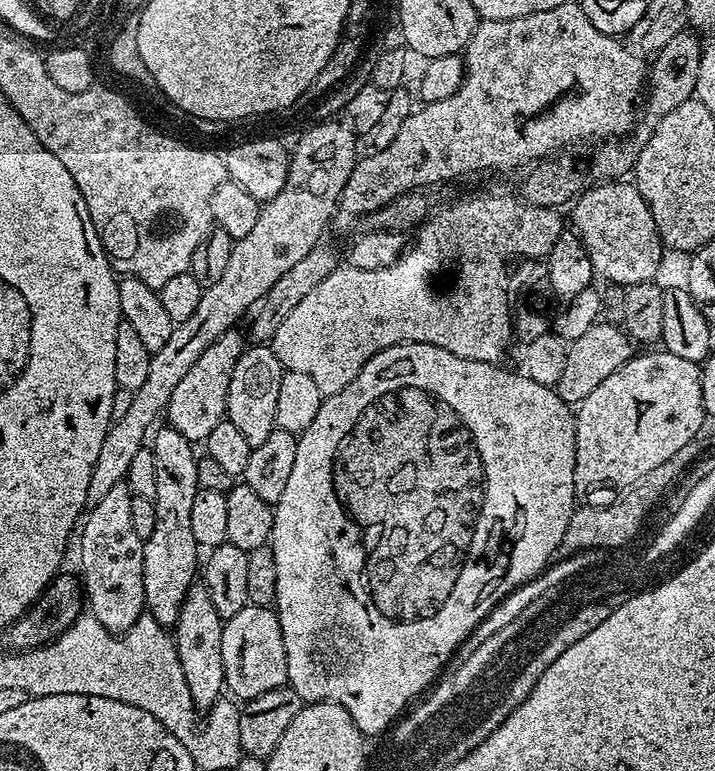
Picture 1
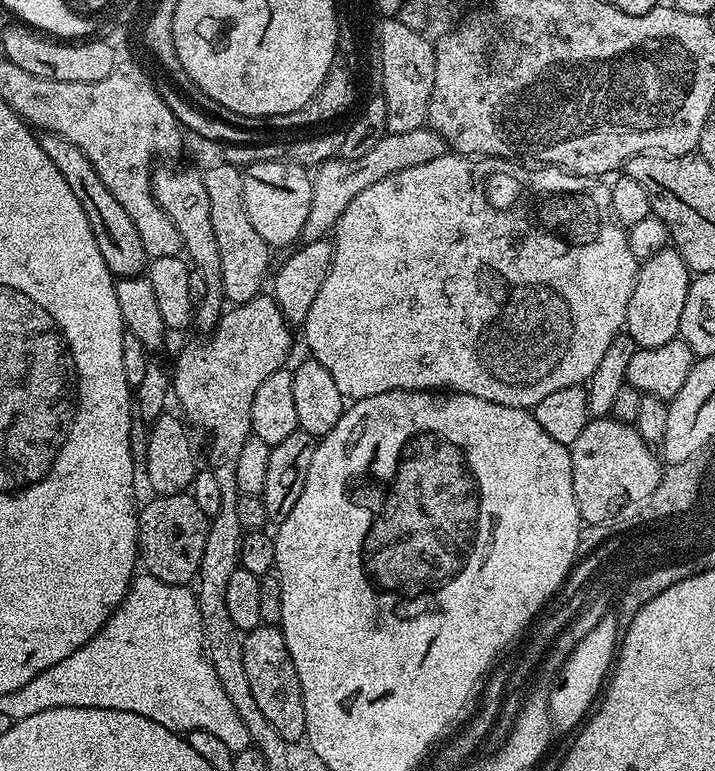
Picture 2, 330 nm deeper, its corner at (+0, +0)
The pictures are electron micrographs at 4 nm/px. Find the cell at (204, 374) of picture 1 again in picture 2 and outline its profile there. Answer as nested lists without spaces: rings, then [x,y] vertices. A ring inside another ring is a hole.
[[[431,126],[418,130],[409,130],[403,134],[388,132],[374,146],[374,150],[362,154],[362,158],[346,160],[337,158],[328,160],[315,169],[312,176],[312,197],[310,198],[310,214],[306,214],[306,226],[303,239],[323,240],[335,229],[338,218],[342,218],[342,210],[366,190],[366,186],[374,186],[374,182],[382,182],[382,178],[390,178],[390,174],[398,174],[398,170],[410,170],[410,166],[422,166],[422,162],[434,162],[434,158],[449,155],[448,144],[442,134],[435,132]]]

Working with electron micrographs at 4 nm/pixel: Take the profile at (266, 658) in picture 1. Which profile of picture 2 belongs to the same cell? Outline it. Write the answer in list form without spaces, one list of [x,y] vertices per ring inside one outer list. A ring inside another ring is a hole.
[[[261,626],[244,636],[242,662],[246,662],[246,678],[250,678],[250,690],[258,702],[258,710],[270,721],[270,726],[289,742],[303,741],[306,730],[306,710],[298,674],[286,650],[286,638],[279,627]]]

